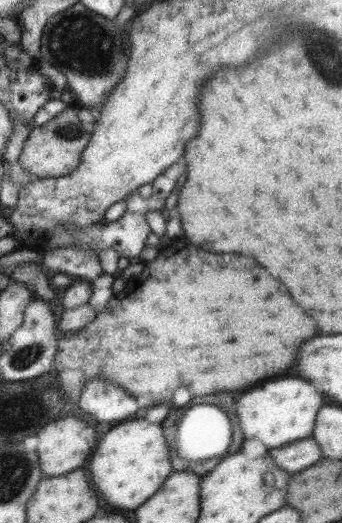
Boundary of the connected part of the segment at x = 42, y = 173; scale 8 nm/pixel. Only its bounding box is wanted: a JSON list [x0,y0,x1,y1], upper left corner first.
[18,104,92,179]

